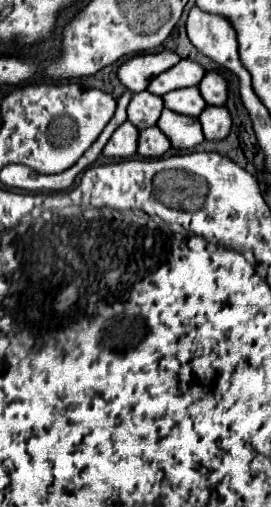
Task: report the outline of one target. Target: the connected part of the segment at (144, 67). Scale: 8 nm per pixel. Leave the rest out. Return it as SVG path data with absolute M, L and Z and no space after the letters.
M158 52L158 54L140 54L124 62L118 70L120 82L132 90L142 92L148 88L152 78L170 70L180 62L180 56L174 52Z

